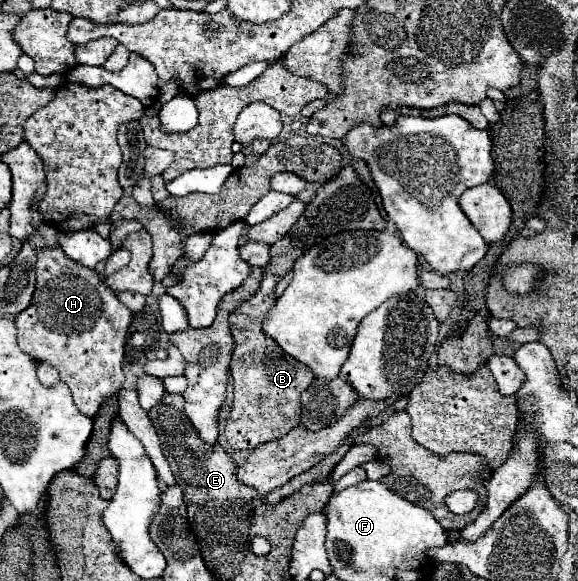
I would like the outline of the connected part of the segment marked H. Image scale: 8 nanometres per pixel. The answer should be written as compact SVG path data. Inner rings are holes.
M50 248L38 252L36 262L36 290L30 306L16 316L18 346L36 362L46 362L60 372L62 382L70 388L74 404L84 416L94 418L104 402L118 394L124 386L124 346L128 328L132 322L132 312L114 296L114 292L104 284L96 270L72 262L60 248Z

